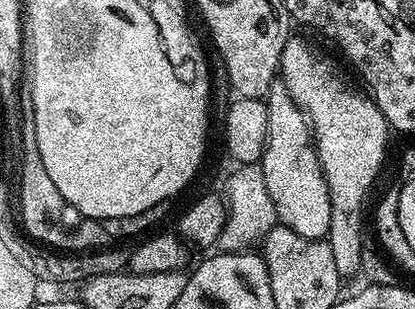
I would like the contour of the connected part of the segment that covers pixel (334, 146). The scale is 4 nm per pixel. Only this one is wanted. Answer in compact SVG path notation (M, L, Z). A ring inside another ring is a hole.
M289 37L282 52L279 77L294 104L304 111L311 125L312 141L316 143L316 155L330 192L330 228L326 240L333 249L334 261L340 276L348 280L348 277L361 273L361 250L366 243L364 201L367 200L368 193L371 192L372 185L375 184L376 177L384 166L384 157L388 154L388 134L390 135L388 121L359 85L356 87L322 51L315 50L304 38Z

